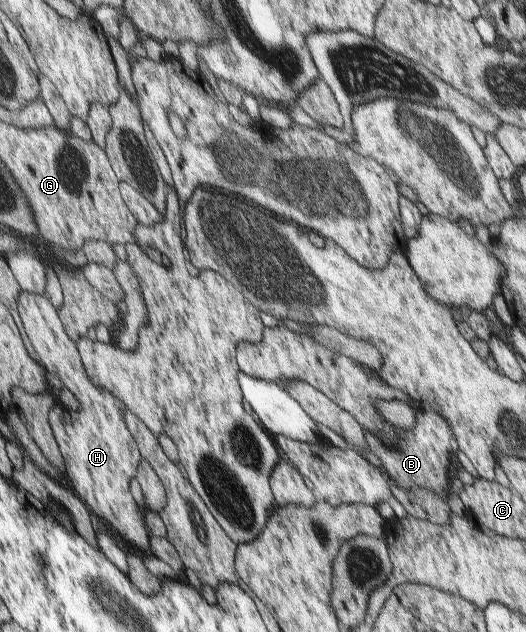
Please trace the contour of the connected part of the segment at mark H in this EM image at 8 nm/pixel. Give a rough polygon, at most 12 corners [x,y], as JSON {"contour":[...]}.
{"contour":[[20,292],[19,322],[80,399],[50,425],[78,495],[149,551],[130,481],[144,461],[126,403],[88,375],[57,305]]}

